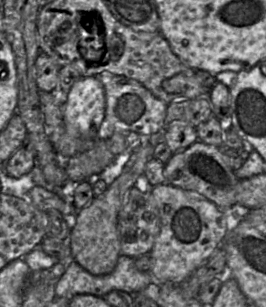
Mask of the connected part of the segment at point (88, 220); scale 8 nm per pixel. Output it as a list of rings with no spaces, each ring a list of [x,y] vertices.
[[[141,136],[140,146],[134,149],[134,153],[124,166],[122,173],[107,186],[106,191],[93,200],[84,208],[77,211],[77,218],[75,218],[75,225],[70,234],[70,248],[73,260],[78,263],[83,269],[92,275],[107,275],[110,274],[116,267],[120,254],[120,239],[117,227],[118,214],[123,206],[125,197],[129,190],[135,185],[139,176],[145,173],[146,164],[153,158],[154,149],[150,142],[150,136]]]

